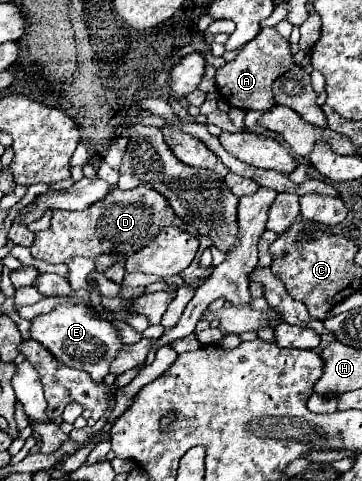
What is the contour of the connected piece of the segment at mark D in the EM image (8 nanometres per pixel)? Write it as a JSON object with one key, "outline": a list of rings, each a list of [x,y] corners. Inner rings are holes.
{"outline":[[[138,186],[132,190],[114,188],[106,198],[102,198],[86,210],[54,210],[52,226],[44,232],[36,232],[30,252],[36,260],[44,260],[50,264],[68,262],[74,256],[96,260],[102,254],[116,254],[116,262],[110,268],[106,268],[106,278],[122,282],[126,274],[126,256],[140,250],[144,242],[152,242],[152,238],[156,238],[156,230],[162,230],[164,226],[178,226],[178,216],[174,214],[174,210],[162,194],[148,186]]]}

